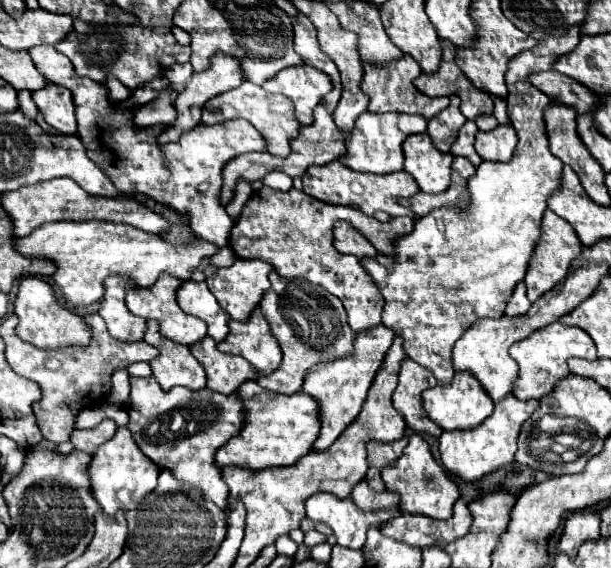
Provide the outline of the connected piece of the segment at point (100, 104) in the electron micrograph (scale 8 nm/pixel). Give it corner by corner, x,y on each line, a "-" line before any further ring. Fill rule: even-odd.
35,46
29,50
37,70
45,74
47,82
65,86
73,92
73,102
77,108
77,136
81,138
85,148
105,148
105,152
91,154
91,160
109,176
113,186
121,192
141,192
149,198
167,204
175,210
189,214
191,230
219,248
229,244
229,230
233,228
233,220
227,216
225,208
219,204
217,196
221,190
221,172
225,164
245,152
263,152
265,140
261,134
243,118
227,120
215,126
197,124
195,128
181,134
177,142
159,144
157,138
163,134
165,126
147,126
139,128
133,122
135,110
117,108
109,98
109,88
93,82
91,78
83,78
75,74
73,64
67,56
59,54
53,46

